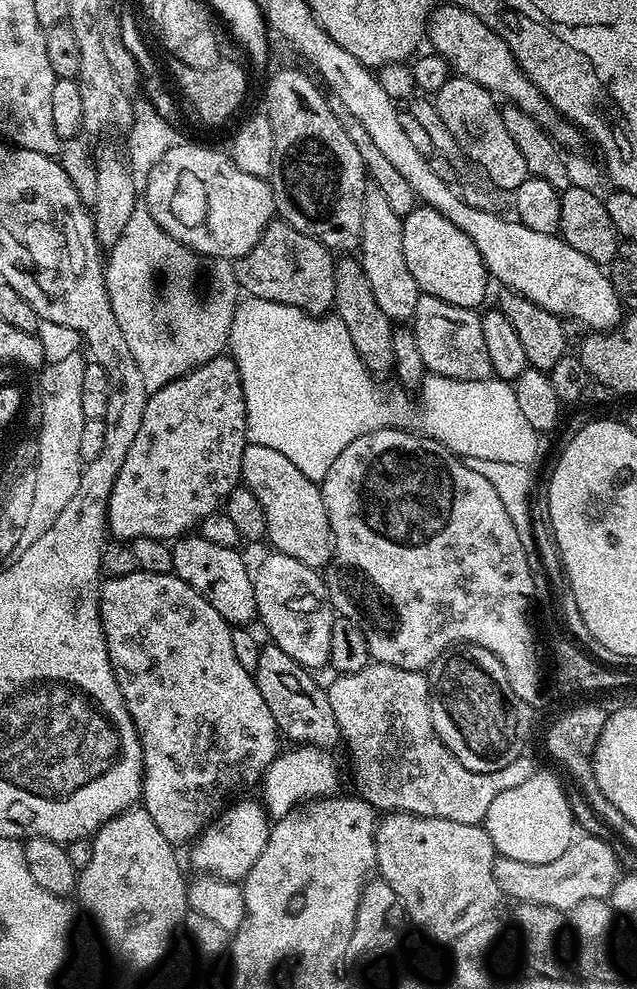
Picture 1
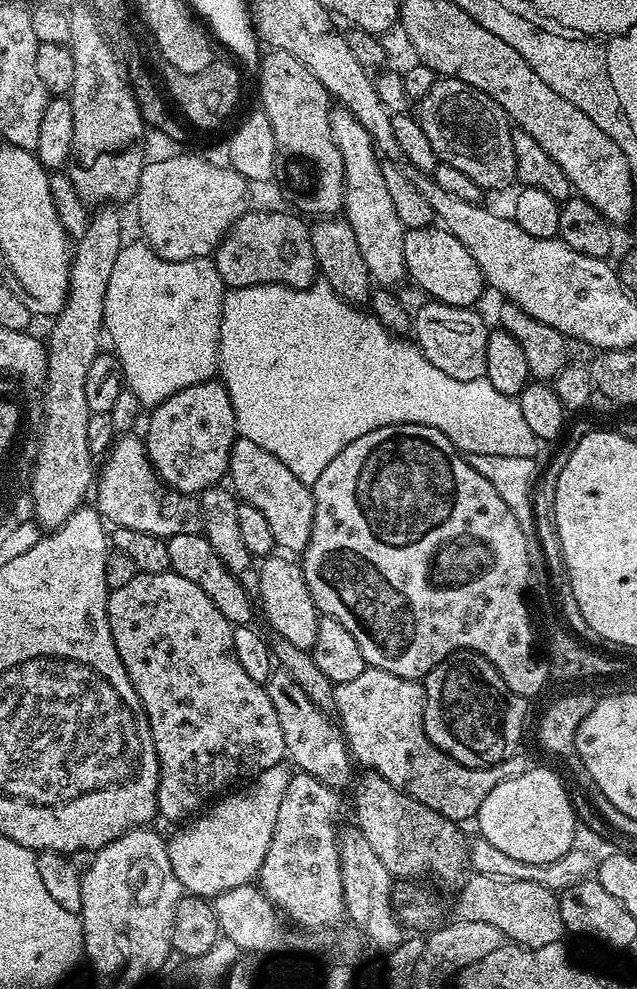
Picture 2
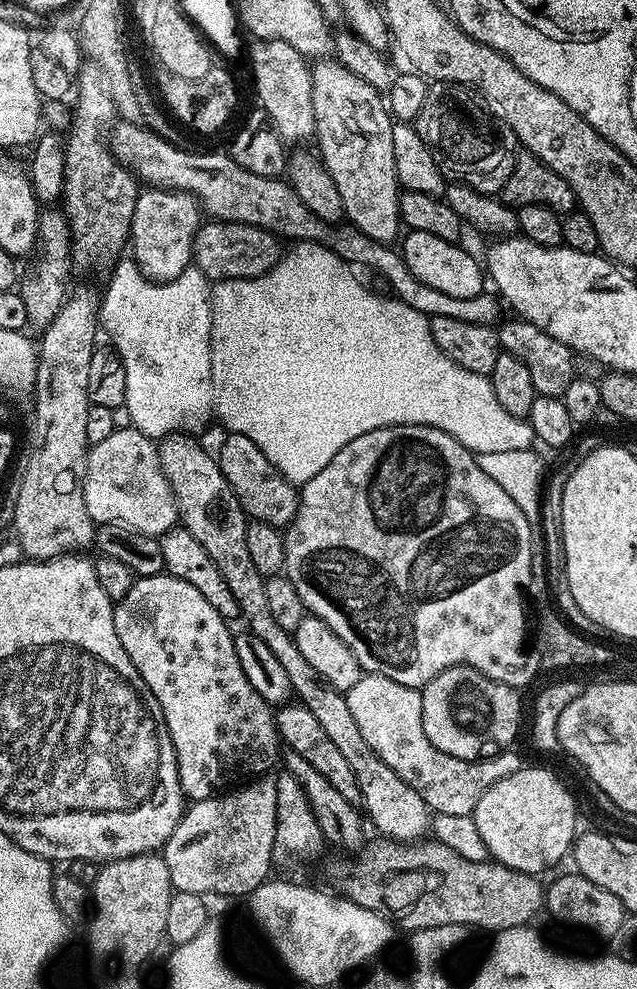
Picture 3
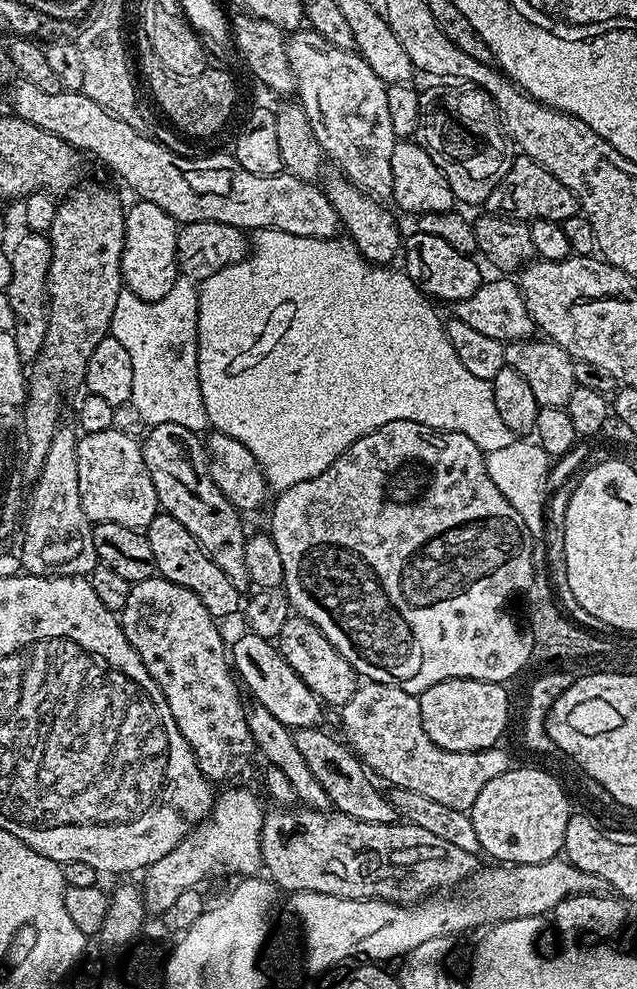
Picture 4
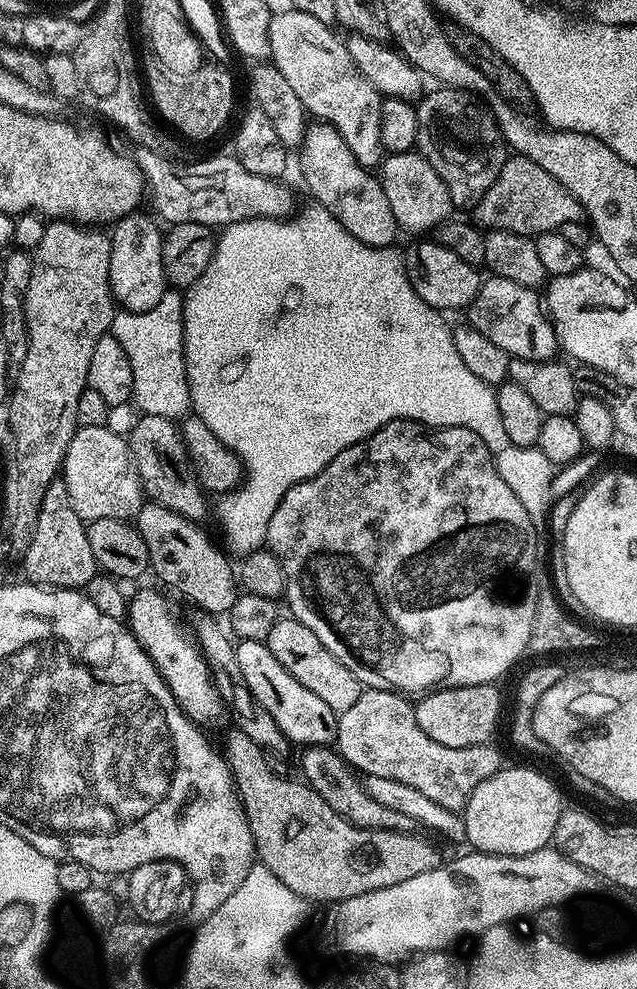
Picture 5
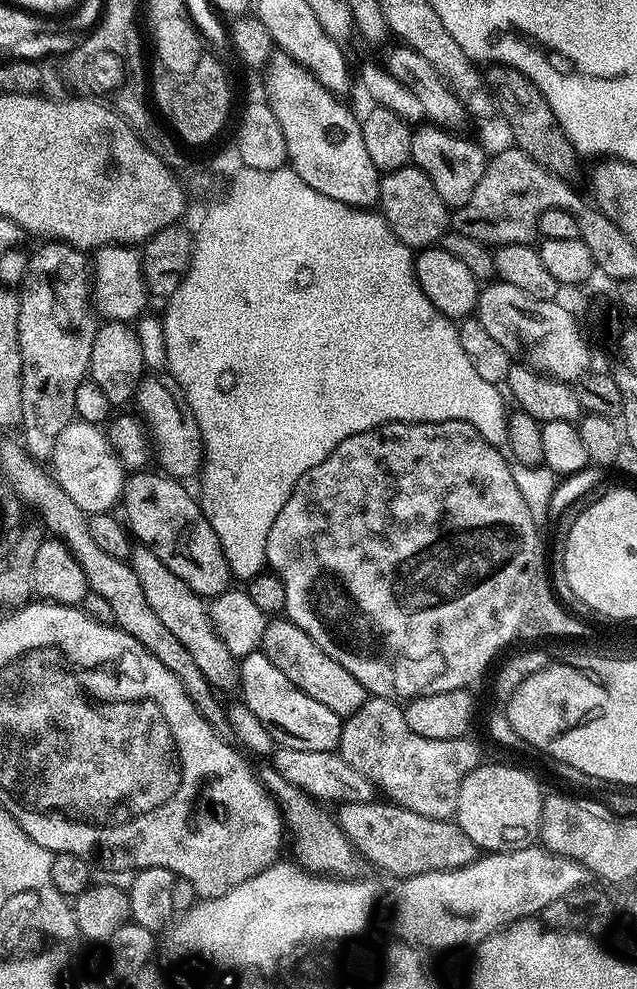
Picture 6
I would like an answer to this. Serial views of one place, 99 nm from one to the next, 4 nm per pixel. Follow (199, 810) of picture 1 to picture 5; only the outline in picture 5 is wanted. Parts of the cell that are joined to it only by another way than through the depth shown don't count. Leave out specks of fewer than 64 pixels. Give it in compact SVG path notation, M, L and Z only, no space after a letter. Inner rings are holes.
M142 590L129 601L128 626L144 652L155 663L156 669L166 681L180 708L195 724L207 726L221 710L220 696L212 684L211 669L193 641L186 640L165 598L152 591Z

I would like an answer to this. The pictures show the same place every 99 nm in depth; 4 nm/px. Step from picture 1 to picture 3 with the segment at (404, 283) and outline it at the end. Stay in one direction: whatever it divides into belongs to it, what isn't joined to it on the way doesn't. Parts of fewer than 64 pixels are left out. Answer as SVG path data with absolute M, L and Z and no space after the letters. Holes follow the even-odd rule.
M320 58L311 65L312 97L314 98L314 118L316 119L315 141L320 142L318 155L328 167L338 194L342 194L342 206L347 223L353 224L362 234L374 238L379 244L391 245L396 235L402 232L400 219L400 180L394 170L394 134L392 125L394 117L388 111L381 93L362 82L358 74L346 70L335 58Z

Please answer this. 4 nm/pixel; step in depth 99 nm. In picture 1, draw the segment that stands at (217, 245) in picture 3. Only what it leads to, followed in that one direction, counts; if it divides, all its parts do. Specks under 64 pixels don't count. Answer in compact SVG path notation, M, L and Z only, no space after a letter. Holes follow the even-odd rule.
M283 222L269 224L264 229L264 233L258 238L256 245L245 256L235 261L234 271L236 281L240 283L241 289L249 297L258 300L269 300L286 306L303 308L310 315L319 317L323 317L336 302L336 294L334 292L336 263L333 253L322 242L318 242L298 230L294 230L294 226Z

